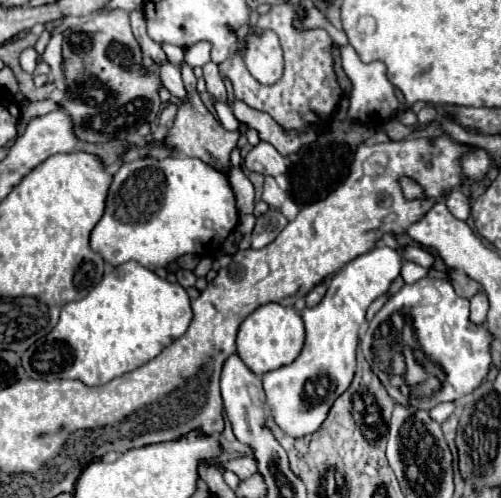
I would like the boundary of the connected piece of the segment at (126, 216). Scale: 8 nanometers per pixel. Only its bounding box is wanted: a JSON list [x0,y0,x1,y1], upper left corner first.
[91,155,238,271]

